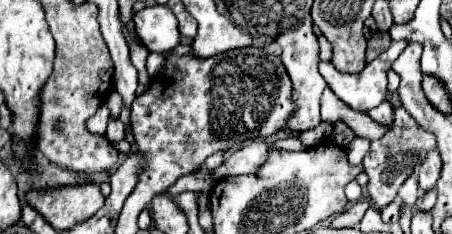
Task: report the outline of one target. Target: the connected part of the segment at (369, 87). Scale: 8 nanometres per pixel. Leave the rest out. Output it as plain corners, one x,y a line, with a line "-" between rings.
399,40
399,42
391,42
391,46
379,54
373,62
367,64
367,68
363,68
363,72
355,72
355,76
351,76
349,72
339,72
331,62
321,62
319,64
319,72
321,76
325,78
325,82
329,84
329,88
347,104
351,106
353,110
359,110
359,112
367,112
369,108
375,108
379,106
383,100
385,100
385,94
387,94
387,70
391,68
393,60
405,50
409,42
407,40

